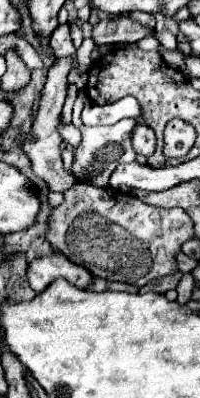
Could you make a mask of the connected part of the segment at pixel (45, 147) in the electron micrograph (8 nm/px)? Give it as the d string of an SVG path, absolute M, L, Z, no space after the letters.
M57 58L55 64L49 68L47 72L47 82L45 82L45 88L43 88L43 100L41 100L41 106L37 110L37 116L33 120L33 128L29 132L29 138L25 140L25 154L29 156L31 164L33 164L33 172L47 182L47 186L53 190L53 192L65 192L69 186L75 184L75 178L69 176L63 168L63 162L61 162L61 154L59 154L59 144L61 144L61 136L57 134L57 126L61 122L61 108L63 108L63 102L65 102L65 96L67 96L67 76L73 68L73 62L75 58Z

